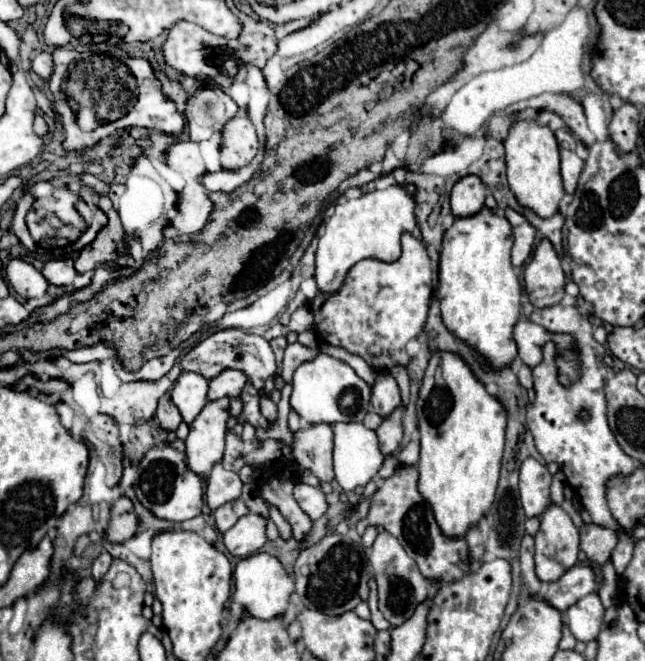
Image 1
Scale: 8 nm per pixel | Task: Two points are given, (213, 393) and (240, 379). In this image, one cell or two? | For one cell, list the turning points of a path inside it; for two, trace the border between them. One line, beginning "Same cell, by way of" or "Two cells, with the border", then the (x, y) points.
Same cell, by way of (226, 385)

